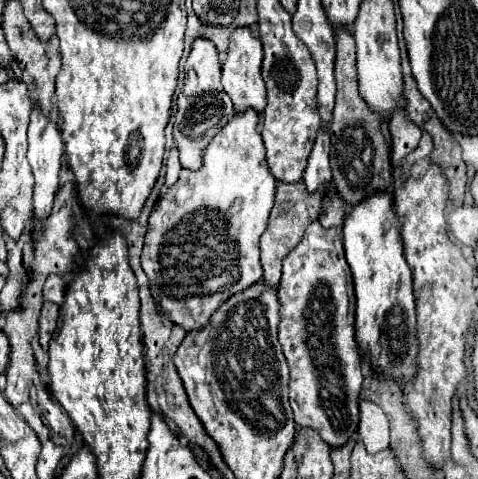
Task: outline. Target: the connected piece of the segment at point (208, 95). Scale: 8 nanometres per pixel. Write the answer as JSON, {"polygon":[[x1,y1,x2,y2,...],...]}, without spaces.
{"polygon":[[204,38,194,40,192,52,184,64,184,72,186,76,184,76,182,92,178,96,178,110,174,122,174,140,180,152,182,168,200,170,204,148,228,124,228,120,234,116,234,110,232,110,232,100,228,98,228,94,220,84,220,62,212,42]]}

